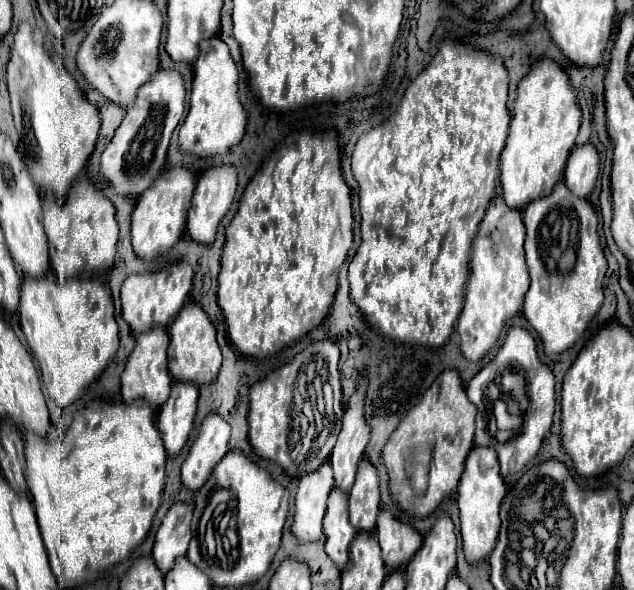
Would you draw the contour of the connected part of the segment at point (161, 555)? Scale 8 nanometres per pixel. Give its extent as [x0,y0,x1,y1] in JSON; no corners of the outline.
[152,503,192,573]

